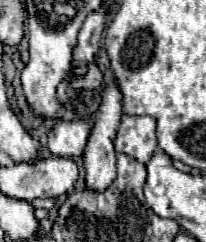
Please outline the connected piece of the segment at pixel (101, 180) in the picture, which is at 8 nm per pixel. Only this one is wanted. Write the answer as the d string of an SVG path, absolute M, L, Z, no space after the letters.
M109 86L103 92L101 106L93 112L91 120L93 130L83 156L87 170L85 184L91 190L105 190L117 176L113 150L113 134L117 134L117 122L121 120L121 92L117 86Z

